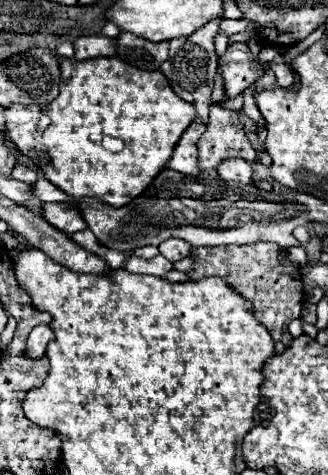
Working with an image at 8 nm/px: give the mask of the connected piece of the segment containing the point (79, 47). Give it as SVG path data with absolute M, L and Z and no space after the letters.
M93 34L75 40L75 60L87 60L99 56L115 56L115 38Z

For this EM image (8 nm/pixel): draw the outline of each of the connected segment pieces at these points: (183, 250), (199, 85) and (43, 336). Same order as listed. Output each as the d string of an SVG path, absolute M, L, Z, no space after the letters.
M171 238L171 240L165 240L163 244L159 244L159 252L167 260L177 262L177 260L183 260L191 252L191 244L187 244L185 240L179 240L179 238Z
M211 22L199 28L199 32L193 32L191 36L181 36L179 40L171 40L169 60L161 66L161 72L167 76L175 94L195 106L201 122L209 120L209 108L213 104L211 90L215 82L215 72L217 72L217 54L213 46L213 36L217 34L217 30L219 30L219 22Z
M39 324L31 330L29 338L27 338L27 348L25 348L25 356L27 358L39 358L45 354L47 342L53 340L53 330L47 324Z

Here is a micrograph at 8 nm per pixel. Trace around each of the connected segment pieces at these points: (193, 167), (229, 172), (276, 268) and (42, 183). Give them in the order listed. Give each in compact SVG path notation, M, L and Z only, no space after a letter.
M191 122L191 126L183 132L183 136L177 142L177 146L173 150L173 156L169 160L169 166L173 170L177 170L181 174L187 174L187 176L199 174L199 168L197 168L197 140L205 132L205 128L207 128L207 124Z
M225 160L219 168L217 168L219 176L229 182L229 180L239 180L241 184L251 184L251 176L253 176L253 170L251 170L251 164L245 162L245 160Z
M255 242L249 246L205 246L193 248L193 256L197 258L195 268L189 272L191 278L207 278L219 276L229 286L233 286L245 300L249 300L255 308L257 320L269 330L273 340L281 340L283 324L301 316L303 308L303 288L301 288L301 272L287 260L287 250L273 242Z
M39 178L39 180L37 180L37 184L33 186L33 192L35 192L37 196L41 196L43 202L71 202L71 198L69 198L63 190L55 188L55 186L53 186L49 180L45 180L45 178Z

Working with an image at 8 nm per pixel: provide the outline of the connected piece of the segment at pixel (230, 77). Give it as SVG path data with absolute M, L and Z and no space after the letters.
M233 42L219 58L219 74L225 82L227 98L235 98L263 74L263 66L249 52L247 44Z

